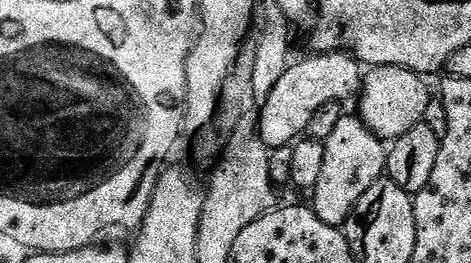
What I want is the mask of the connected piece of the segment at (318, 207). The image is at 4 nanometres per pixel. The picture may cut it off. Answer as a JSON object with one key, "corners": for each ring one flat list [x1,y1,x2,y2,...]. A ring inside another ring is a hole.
{"corners":[[345,113,342,121,338,121,334,133,323,140,326,162,322,165,322,174,318,177,318,185,310,192,312,212,323,223,331,227,343,228,352,210,362,201,362,197,370,188,385,178,388,165,388,153,385,140,380,139,360,120,359,114]]}

